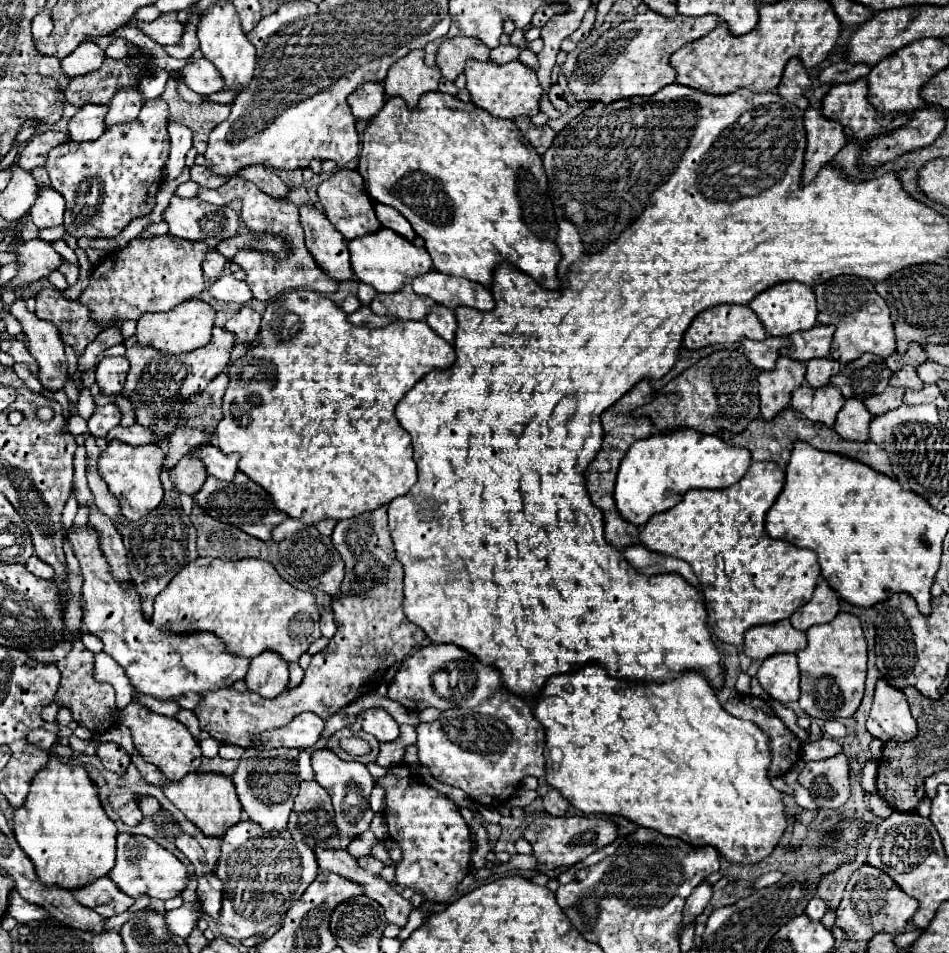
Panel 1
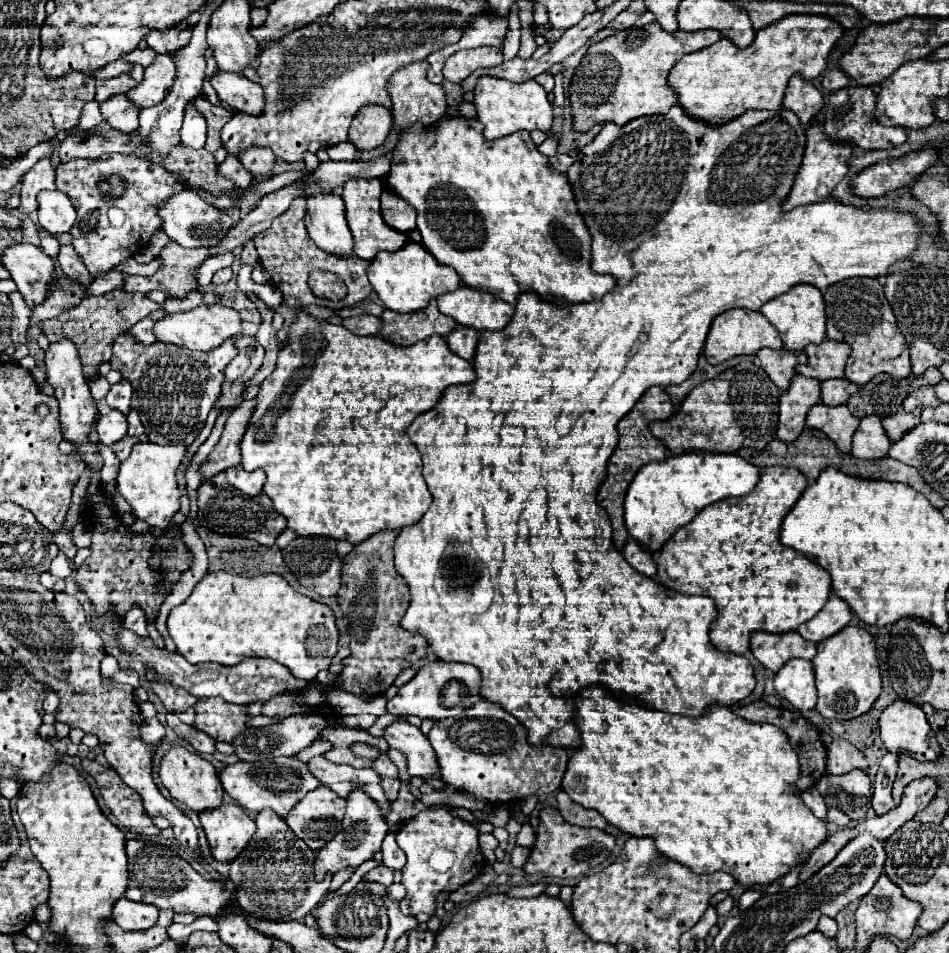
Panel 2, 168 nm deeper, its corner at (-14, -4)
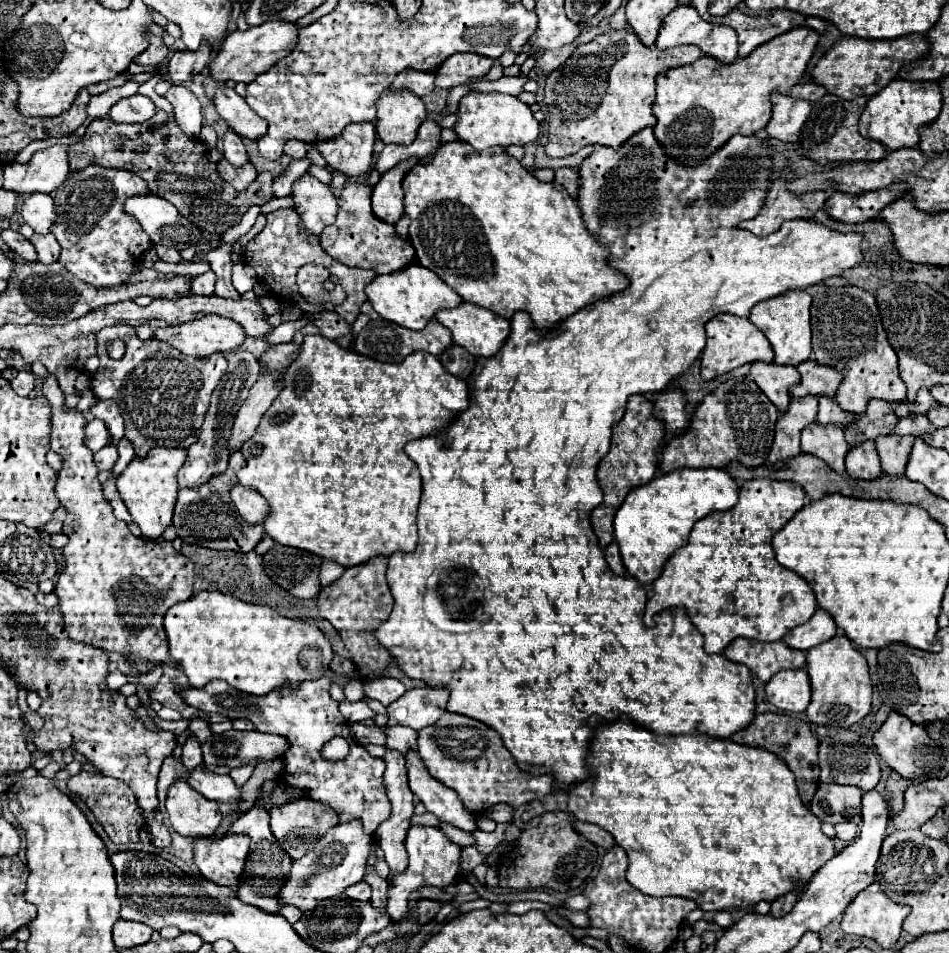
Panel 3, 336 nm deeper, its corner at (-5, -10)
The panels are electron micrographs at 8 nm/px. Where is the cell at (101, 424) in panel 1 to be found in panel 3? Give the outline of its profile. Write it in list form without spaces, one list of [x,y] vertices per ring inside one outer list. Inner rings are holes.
[[[93,419],[85,425],[85,445],[91,451],[99,451],[101,447],[105,447],[109,443],[111,443],[111,437],[109,437],[109,431],[101,419]]]

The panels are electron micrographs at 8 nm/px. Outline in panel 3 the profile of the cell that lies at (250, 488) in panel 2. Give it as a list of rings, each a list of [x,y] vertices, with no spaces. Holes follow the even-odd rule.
[[[235,485],[231,491],[231,499],[239,511],[239,515],[249,523],[249,525],[259,525],[265,521],[269,515],[269,505],[267,501],[257,493],[249,491],[243,485]]]

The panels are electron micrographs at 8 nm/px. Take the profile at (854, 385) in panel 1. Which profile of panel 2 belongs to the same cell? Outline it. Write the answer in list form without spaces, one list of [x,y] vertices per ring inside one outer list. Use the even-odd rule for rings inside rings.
[[[878,373],[878,377],[870,379],[856,395],[848,399],[848,409],[858,419],[866,415],[886,417],[900,409],[904,397],[906,391],[898,385],[898,379],[890,377],[888,373]]]

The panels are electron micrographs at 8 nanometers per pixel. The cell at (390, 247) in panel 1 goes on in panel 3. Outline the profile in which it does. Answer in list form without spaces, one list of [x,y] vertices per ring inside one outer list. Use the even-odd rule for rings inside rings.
[[[411,265],[401,273],[377,275],[375,281],[367,285],[367,297],[383,319],[399,323],[413,331],[421,331],[439,309],[453,309],[463,301],[453,289],[447,287],[447,283],[441,283],[441,279],[433,271],[421,265]]]

